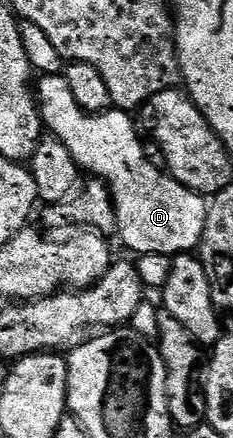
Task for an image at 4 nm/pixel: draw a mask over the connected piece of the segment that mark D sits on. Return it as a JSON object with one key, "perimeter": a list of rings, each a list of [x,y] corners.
{"perimeter":[[[63,73],[43,75],[35,83],[34,90],[38,95],[40,121],[46,127],[47,133],[62,144],[66,144],[66,148],[70,148],[70,156],[74,156],[76,165],[81,171],[108,183],[116,205],[116,232],[119,241],[124,241],[126,249],[133,250],[133,255],[136,256],[141,254],[175,256],[187,254],[199,247],[208,215],[205,195],[196,194],[181,182],[175,182],[172,175],[159,165],[152,166],[143,144],[140,143],[142,135],[131,113],[113,108],[105,110],[103,114],[87,114],[78,104],[78,100],[74,100],[73,94],[70,93],[70,84],[66,84]]]}

